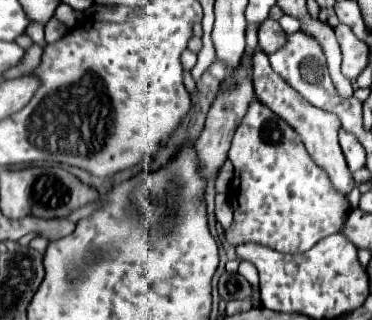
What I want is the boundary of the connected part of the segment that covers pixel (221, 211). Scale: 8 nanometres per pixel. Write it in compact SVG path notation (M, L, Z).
M223 193L215 195L215 218L223 228L229 228L231 224L231 204L229 197Z

